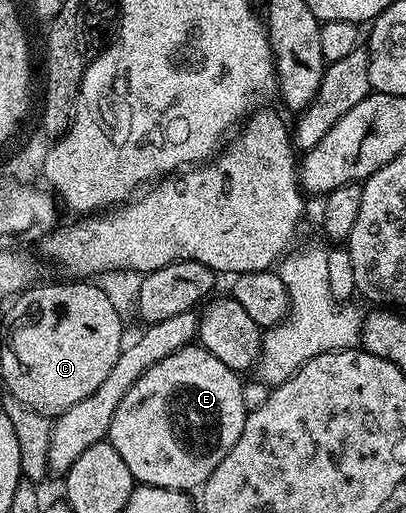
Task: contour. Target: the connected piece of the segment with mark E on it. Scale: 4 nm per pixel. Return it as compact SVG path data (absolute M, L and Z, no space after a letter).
M191 343L148 367L148 371L144 371L144 375L132 383L131 389L116 407L108 440L116 451L120 451L120 459L124 459L138 485L183 491L201 490L208 475L216 471L220 459L224 459L224 455L232 451L236 439L240 439L240 431L244 431L248 410L242 390L244 381L238 377L241 376L235 370L224 367L216 355L197 343Z

